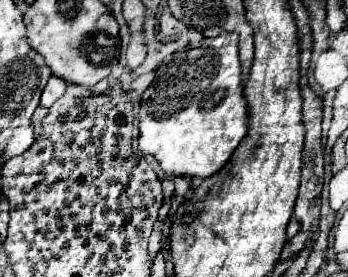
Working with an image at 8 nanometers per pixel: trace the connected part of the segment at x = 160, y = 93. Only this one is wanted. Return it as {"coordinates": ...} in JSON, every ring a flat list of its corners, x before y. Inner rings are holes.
{"coordinates":[[221,33,215,39,203,39,197,45,171,55,163,65,159,65,153,83,143,93,139,109,139,151,153,155,167,175,207,179,229,161,241,139,247,135,249,107,243,95,237,41,237,33]]}

